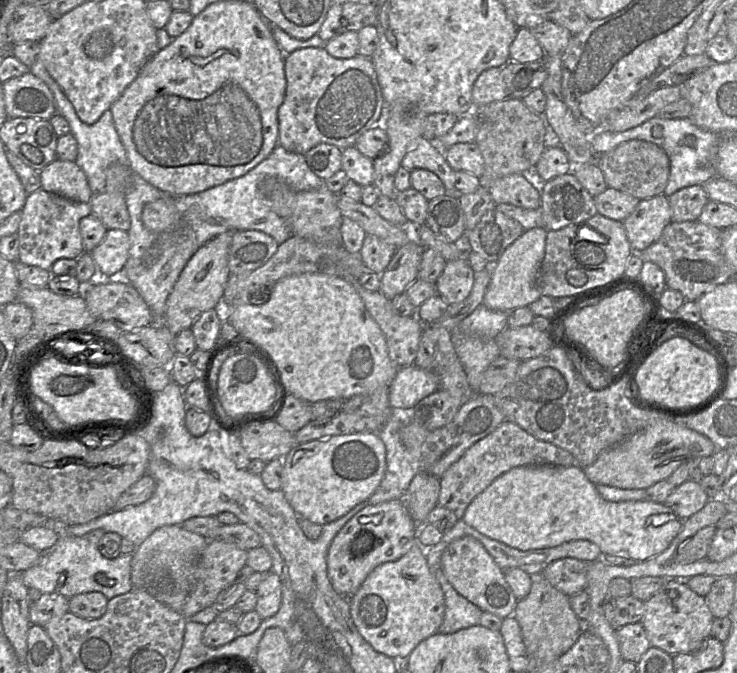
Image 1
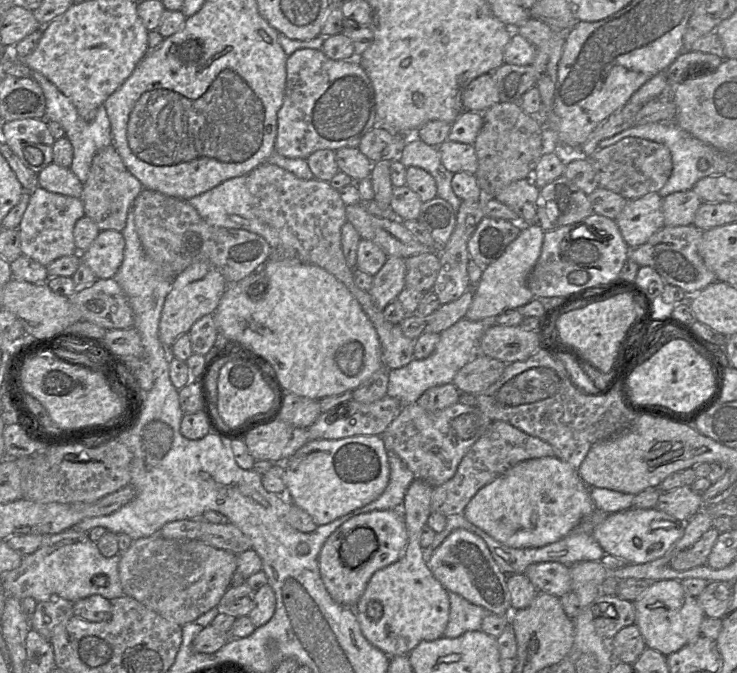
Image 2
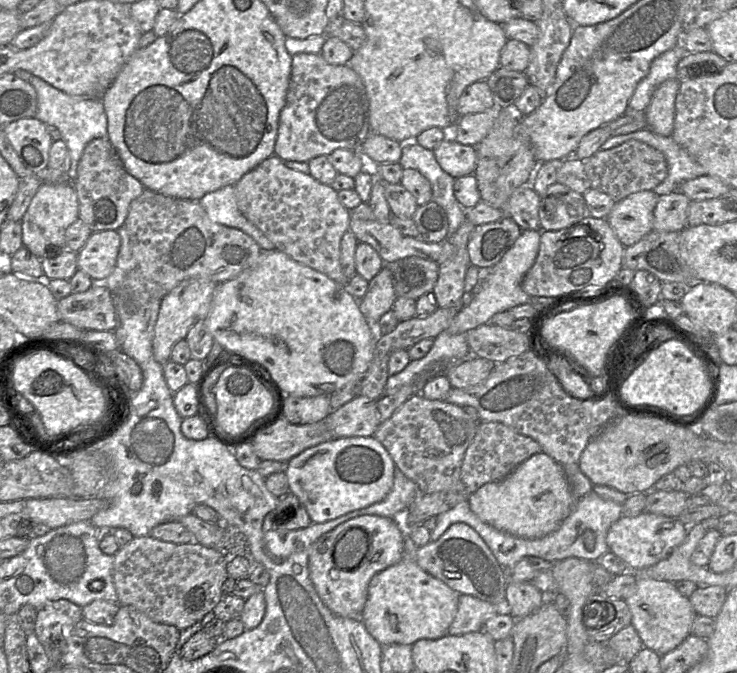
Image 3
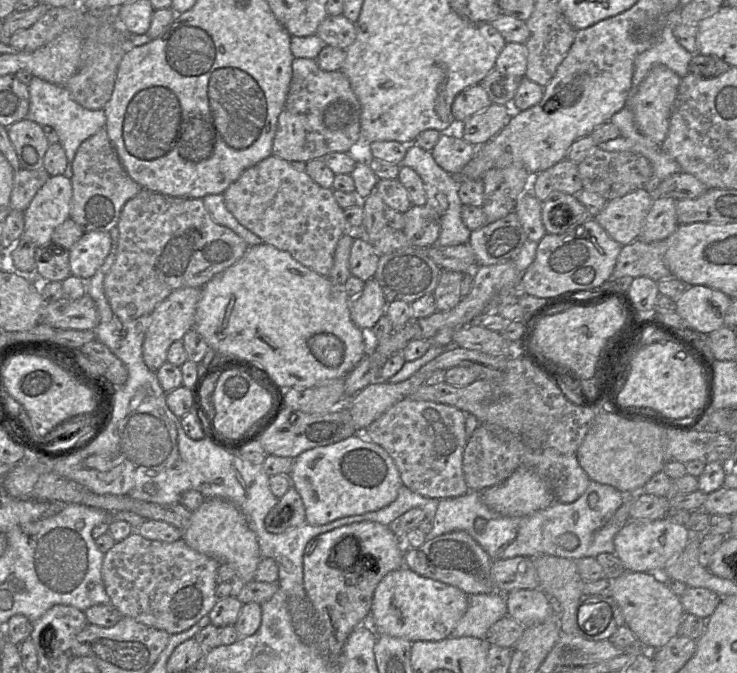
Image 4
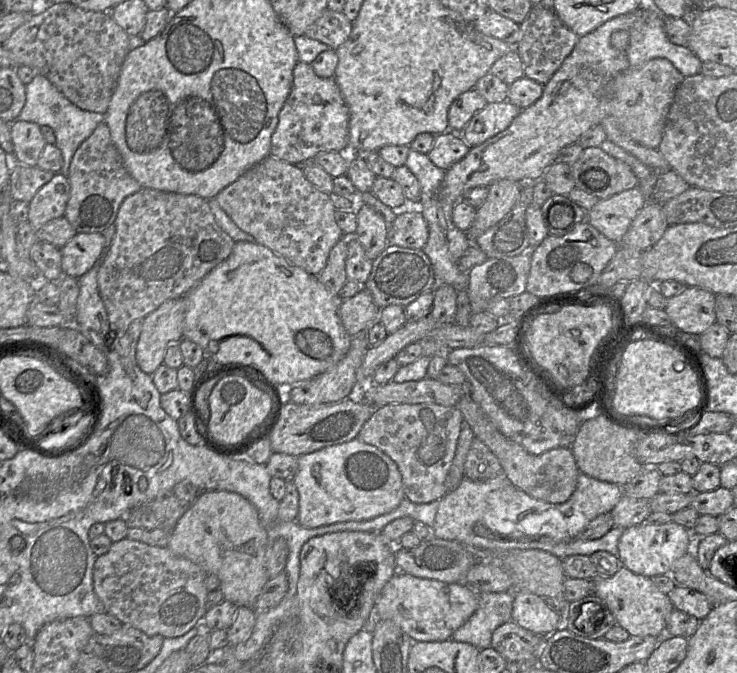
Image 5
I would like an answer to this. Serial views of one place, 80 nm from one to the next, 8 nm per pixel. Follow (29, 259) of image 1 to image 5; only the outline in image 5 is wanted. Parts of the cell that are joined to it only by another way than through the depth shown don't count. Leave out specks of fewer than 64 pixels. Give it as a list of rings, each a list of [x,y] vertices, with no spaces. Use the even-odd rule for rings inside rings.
[[[60,172],[44,184],[29,202],[28,221],[38,231],[48,221],[64,215],[70,197],[68,177]]]

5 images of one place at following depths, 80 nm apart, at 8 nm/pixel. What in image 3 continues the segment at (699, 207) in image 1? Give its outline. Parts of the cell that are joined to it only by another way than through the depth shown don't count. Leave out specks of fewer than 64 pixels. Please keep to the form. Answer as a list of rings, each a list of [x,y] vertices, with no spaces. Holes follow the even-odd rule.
[[[679,191],[659,196],[654,210],[653,230],[681,231],[688,226],[687,209],[691,200]]]

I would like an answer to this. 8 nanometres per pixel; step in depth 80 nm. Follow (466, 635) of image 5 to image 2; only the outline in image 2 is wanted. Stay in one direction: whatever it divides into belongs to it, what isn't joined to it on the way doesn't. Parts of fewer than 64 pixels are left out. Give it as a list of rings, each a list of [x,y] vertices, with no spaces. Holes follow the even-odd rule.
[[[448,591],[450,615],[444,636],[455,638],[467,631],[481,629],[482,621],[489,612],[480,605],[473,604],[461,595]]]

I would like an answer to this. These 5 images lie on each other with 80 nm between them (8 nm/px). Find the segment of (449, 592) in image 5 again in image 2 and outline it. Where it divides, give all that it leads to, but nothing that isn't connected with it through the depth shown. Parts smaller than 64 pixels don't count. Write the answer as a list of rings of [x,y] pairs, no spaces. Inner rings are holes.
[[[420,479],[409,485],[400,508],[408,543],[400,559],[376,571],[353,607],[362,634],[389,657],[408,655],[420,642],[444,636],[450,615],[448,591],[434,577],[427,564],[427,551],[420,545],[420,534],[431,513],[433,487]]]

